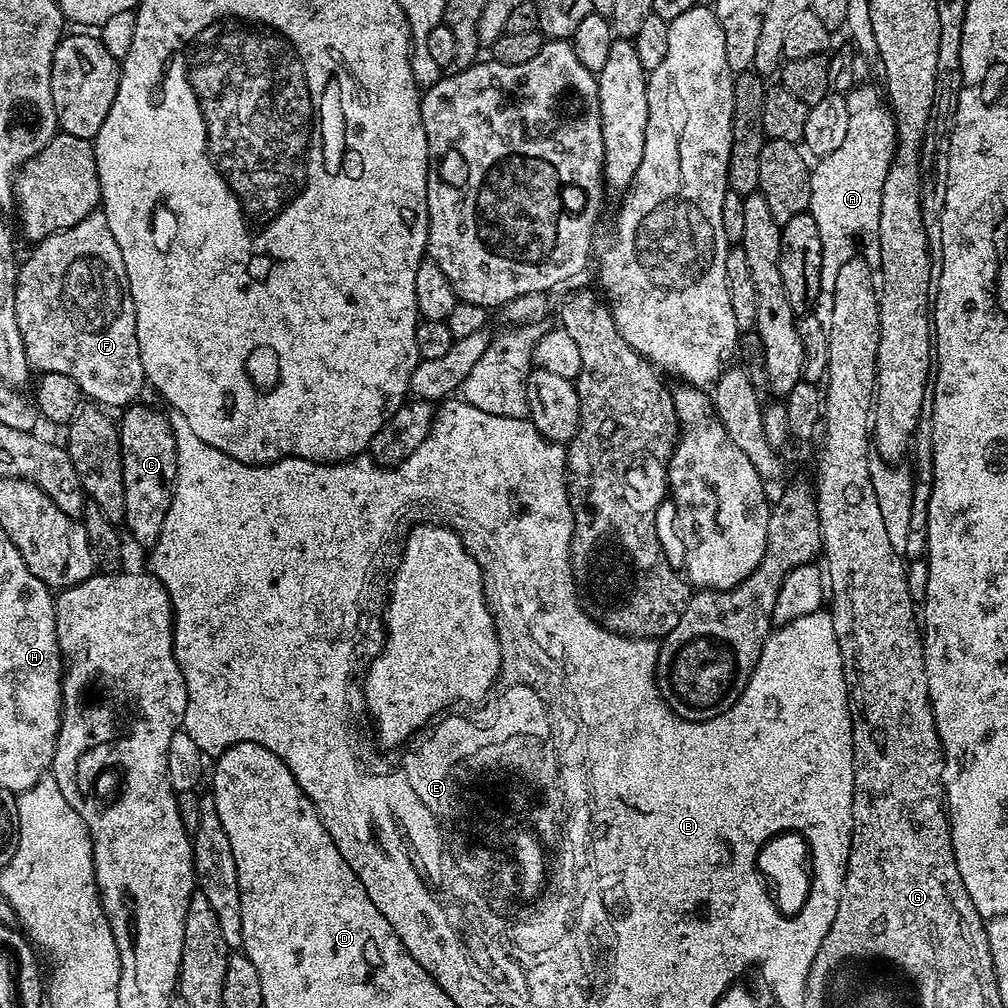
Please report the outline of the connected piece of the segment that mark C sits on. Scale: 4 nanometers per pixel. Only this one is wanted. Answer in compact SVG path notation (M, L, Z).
M140 403L125 407L124 417L118 420L122 478L126 486L124 524L126 532L128 528L138 543L151 546L158 542L166 522L166 510L170 510L172 485L176 483L176 447L169 417Z

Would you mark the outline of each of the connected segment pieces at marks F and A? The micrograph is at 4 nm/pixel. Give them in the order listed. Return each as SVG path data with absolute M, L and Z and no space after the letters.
M97 210L91 212L86 218L82 218L82 220L74 226L70 226L62 232L56 232L53 236L47 236L45 240L39 241L33 248L36 249L34 249L25 260L23 257L22 263L19 265L16 273L16 313L18 314L18 330L22 334L22 342L26 350L29 369L36 371L37 368L37 373L40 374L45 372L57 372L58 374L66 374L70 378L74 378L74 382L80 387L81 393L83 393L89 401L95 402L97 405L107 406L109 409L117 408L117 410L131 405L133 401L139 397L136 395L138 395L143 388L146 388L144 367L142 366L140 351L138 350L136 307L134 306L134 298L128 289L128 275L126 274L126 262L122 262L122 250L118 250L118 242L114 240L114 234L110 232L110 226L106 222L103 211Z
M853 87L844 96L846 110L850 110L846 139L838 150L815 161L810 175L810 202L808 211L818 222L822 238L821 289L831 289L838 270L846 262L857 259L863 244L877 243L878 218L882 206L882 182L896 154L896 121L886 105L885 97L876 88Z

